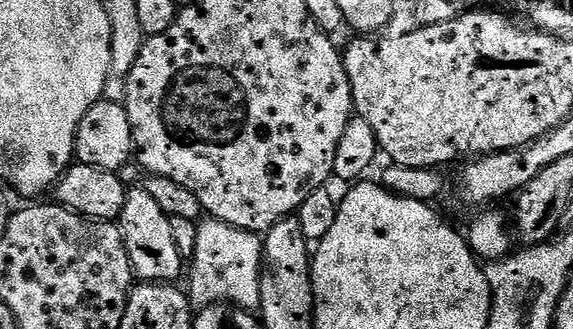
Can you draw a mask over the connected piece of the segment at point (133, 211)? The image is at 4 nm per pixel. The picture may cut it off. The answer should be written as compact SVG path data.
M135 186L127 193L127 201L121 210L119 232L129 254L132 273L143 282L175 282L185 272L185 261L177 250L177 241L173 238L171 217L161 210L156 199L142 186Z

